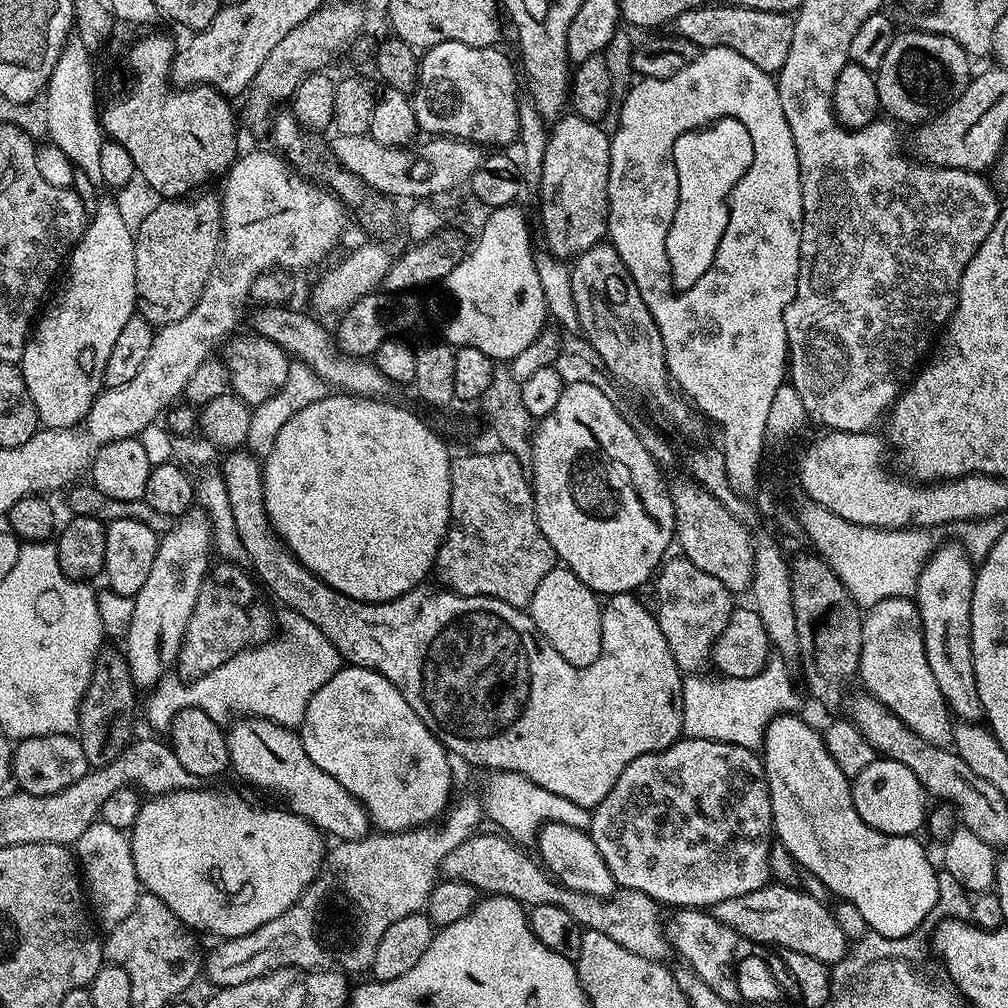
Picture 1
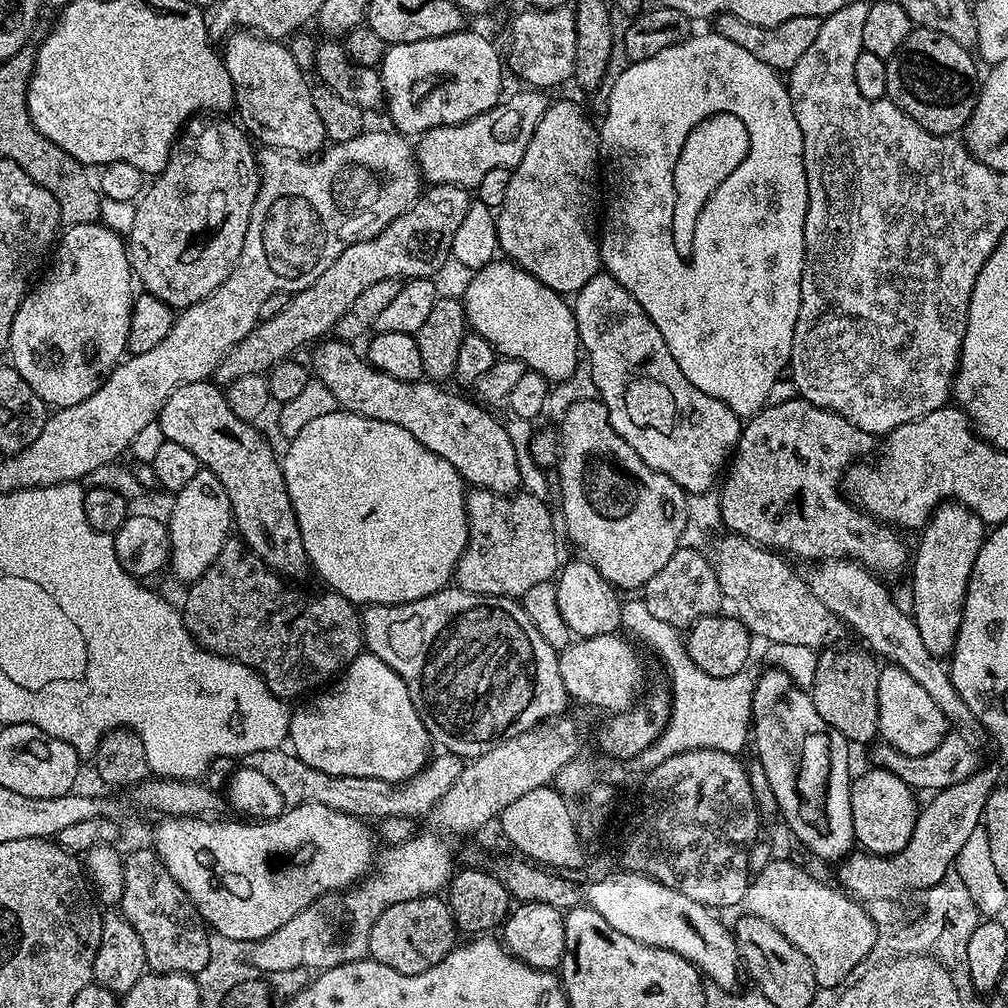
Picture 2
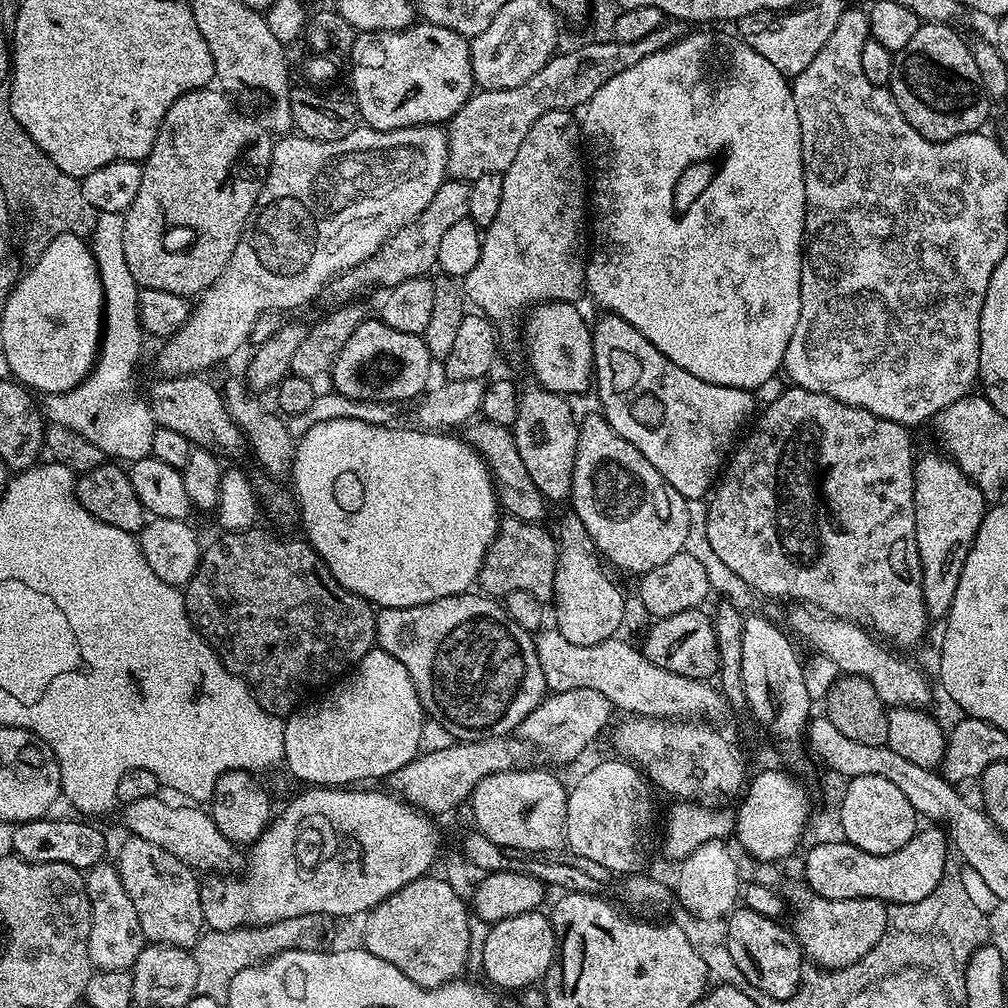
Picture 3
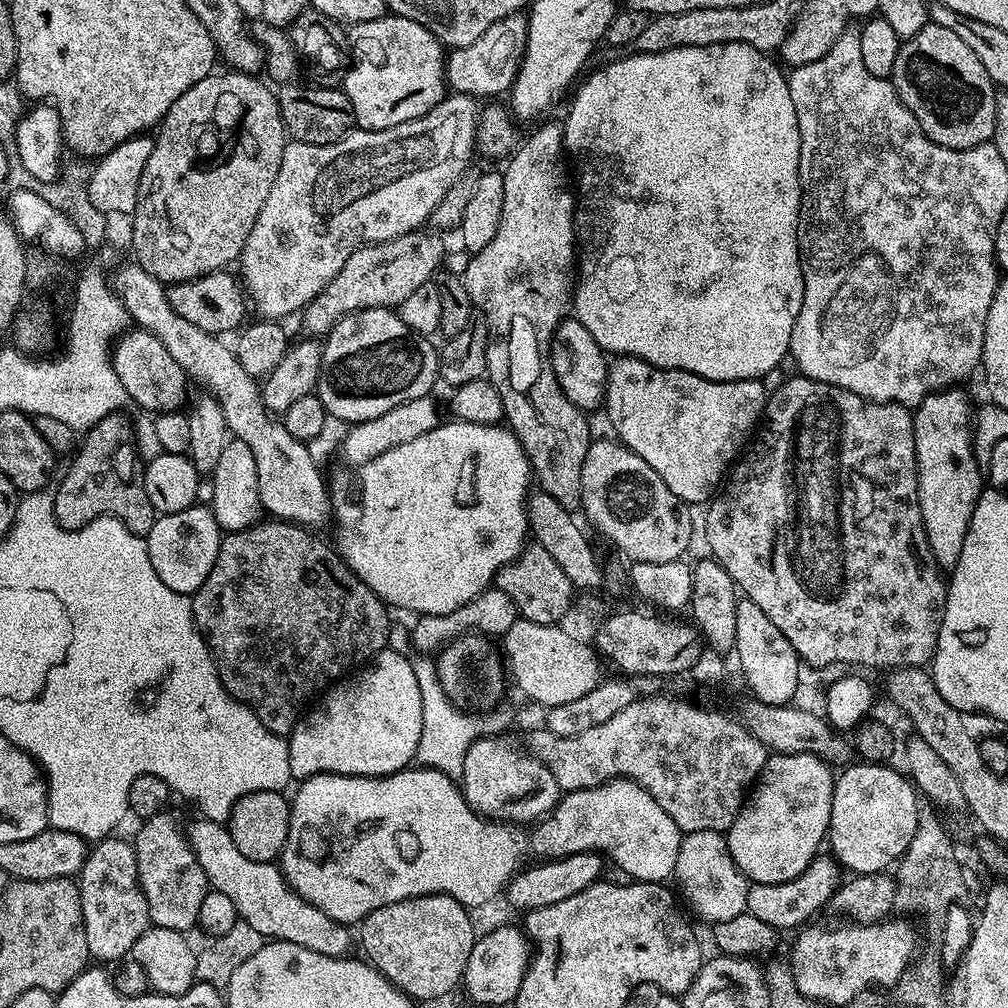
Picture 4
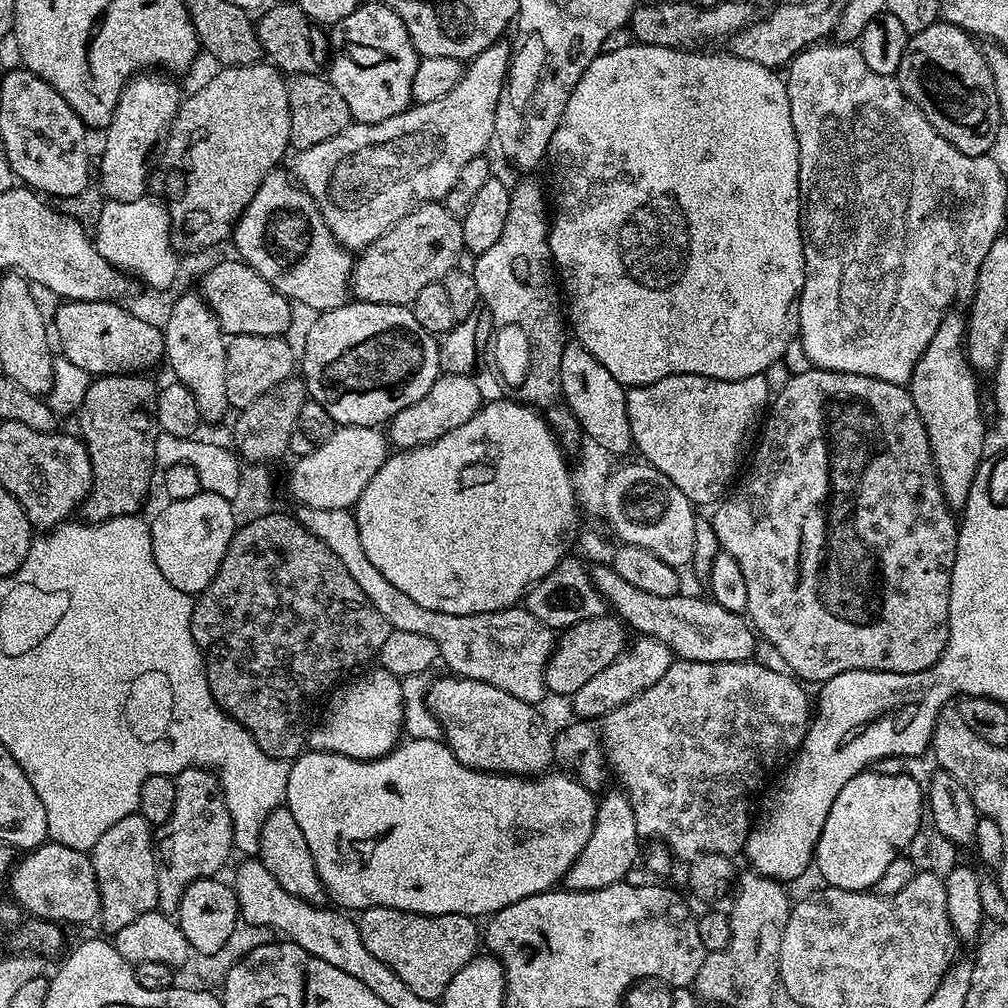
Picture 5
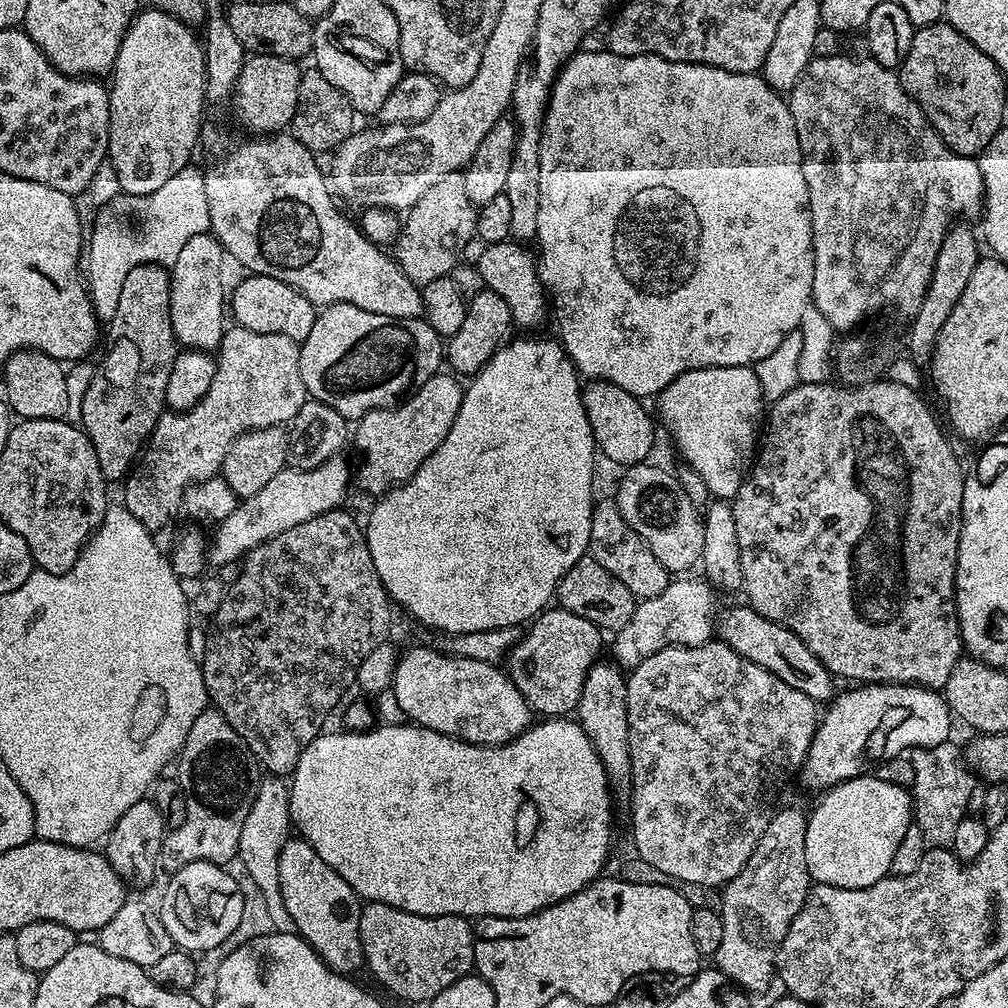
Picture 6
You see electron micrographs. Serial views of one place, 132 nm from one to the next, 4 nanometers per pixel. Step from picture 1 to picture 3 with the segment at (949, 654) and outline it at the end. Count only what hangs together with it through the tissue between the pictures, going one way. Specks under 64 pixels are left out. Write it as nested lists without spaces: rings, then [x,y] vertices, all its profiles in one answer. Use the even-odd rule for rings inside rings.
[[[936,452],[926,453],[914,464],[916,537],[918,558],[922,562],[922,594],[926,610],[929,617],[944,618],[954,602],[954,590],[958,590],[962,566],[966,566],[966,554],[970,554],[970,546],[974,546],[978,526],[982,526],[986,497],[973,480],[968,480],[966,474],[962,474],[954,461],[949,460],[947,455]]]

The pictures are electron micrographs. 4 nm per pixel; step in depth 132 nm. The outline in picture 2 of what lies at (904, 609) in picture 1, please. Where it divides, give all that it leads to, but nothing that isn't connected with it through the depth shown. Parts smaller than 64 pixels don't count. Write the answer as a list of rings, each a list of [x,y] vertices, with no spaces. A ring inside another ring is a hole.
[[[896,664],[881,667],[878,678],[878,726],[880,727],[879,739],[885,744],[894,746],[902,754],[921,756],[930,754],[948,736],[950,721],[942,710],[938,710],[938,702],[926,694],[926,689],[906,670]]]

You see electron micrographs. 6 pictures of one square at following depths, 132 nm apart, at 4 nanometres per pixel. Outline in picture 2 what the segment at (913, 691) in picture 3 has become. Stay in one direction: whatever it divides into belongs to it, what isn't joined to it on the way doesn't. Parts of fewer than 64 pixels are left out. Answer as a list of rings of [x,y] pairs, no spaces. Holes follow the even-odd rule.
[[[724,534],[716,544],[714,555],[721,597],[732,603],[731,611],[753,637],[760,639],[761,636],[769,645],[790,643],[815,650],[839,645],[846,633],[845,625],[810,594],[810,586],[806,586],[803,575],[787,562],[783,555],[765,550],[745,536]]]

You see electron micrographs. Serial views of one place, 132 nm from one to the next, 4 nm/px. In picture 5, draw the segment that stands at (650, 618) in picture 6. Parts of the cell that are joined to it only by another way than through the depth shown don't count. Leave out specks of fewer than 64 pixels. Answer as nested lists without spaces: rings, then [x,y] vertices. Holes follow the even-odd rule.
[[[641,635],[633,644],[631,641],[623,654],[614,662],[610,662],[610,666],[606,666],[606,670],[594,674],[594,678],[590,678],[586,686],[582,686],[571,696],[572,712],[576,715],[573,717],[584,722],[599,721],[600,717],[610,714],[610,710],[618,710],[618,706],[630,702],[630,698],[654,686],[654,682],[658,682],[658,678],[662,678],[662,674],[666,674],[666,670],[670,670],[673,663],[672,652],[665,644],[650,636]]]

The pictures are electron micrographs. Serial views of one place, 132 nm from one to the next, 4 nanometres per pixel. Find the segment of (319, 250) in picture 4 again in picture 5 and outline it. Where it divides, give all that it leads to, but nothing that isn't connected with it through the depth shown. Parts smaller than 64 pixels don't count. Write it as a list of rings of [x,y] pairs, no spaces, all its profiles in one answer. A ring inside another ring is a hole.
[[[501,38],[490,45],[482,54],[474,57],[465,67],[464,77],[460,79],[458,86],[454,86],[454,90],[450,90],[450,94],[442,94],[442,98],[438,98],[434,102],[426,102],[425,104],[413,103],[405,112],[394,114],[377,124],[358,124],[353,122],[348,125],[346,130],[342,130],[342,134],[338,134],[326,142],[318,142],[318,146],[310,146],[295,153],[295,183],[304,188],[310,198],[317,204],[322,218],[326,218],[326,226],[330,226],[330,230],[338,243],[343,244],[349,250],[363,250],[367,244],[374,242],[374,238],[378,238],[383,232],[390,230],[390,226],[394,226],[394,222],[398,222],[398,218],[410,214],[420,204],[443,201],[448,191],[454,186],[454,182],[458,182],[458,173],[461,172],[462,166],[466,166],[466,162],[470,162],[470,158],[485,155],[486,149],[484,147],[491,142],[492,135],[496,132],[496,111],[500,108],[500,95],[504,92],[504,79],[507,76],[509,79],[510,65],[514,60],[513,45],[509,41],[508,45],[506,41],[507,39]]]

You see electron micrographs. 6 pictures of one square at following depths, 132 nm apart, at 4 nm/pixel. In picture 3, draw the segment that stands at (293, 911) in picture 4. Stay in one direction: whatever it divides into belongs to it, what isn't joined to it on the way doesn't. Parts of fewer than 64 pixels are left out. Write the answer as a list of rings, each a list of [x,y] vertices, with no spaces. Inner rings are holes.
[[[159,795],[150,798],[141,798],[138,802],[130,802],[123,809],[124,824],[133,836],[140,836],[146,842],[154,842],[154,846],[162,846],[174,858],[178,858],[183,864],[197,873],[220,872],[216,874],[228,874],[231,868],[241,867],[242,856],[239,856],[237,845],[231,844],[218,830],[218,826],[212,821],[211,815],[204,812],[203,807],[184,804],[167,804],[160,800]]]

